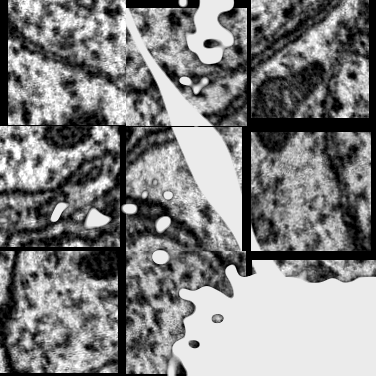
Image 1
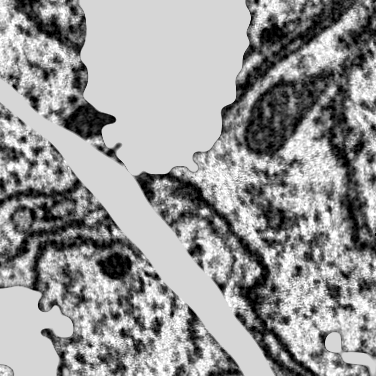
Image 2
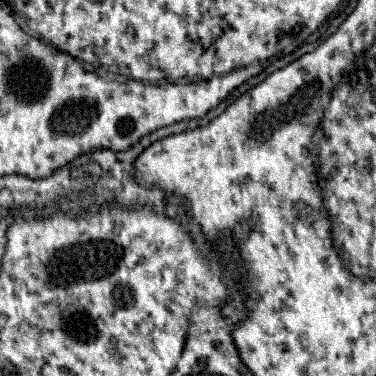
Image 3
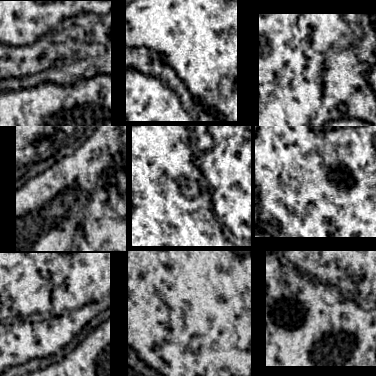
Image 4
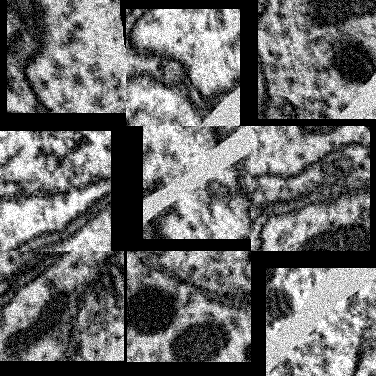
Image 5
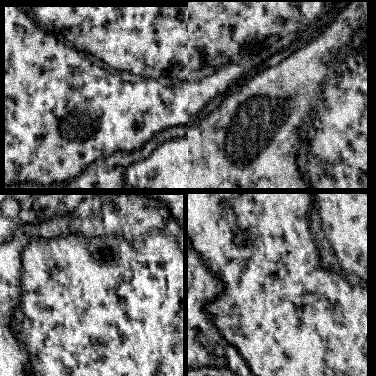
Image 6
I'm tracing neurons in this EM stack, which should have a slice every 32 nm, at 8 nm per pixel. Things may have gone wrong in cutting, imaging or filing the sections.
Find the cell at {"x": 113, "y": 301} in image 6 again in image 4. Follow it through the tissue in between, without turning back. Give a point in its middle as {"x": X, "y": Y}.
{"x": 348, "y": 165}

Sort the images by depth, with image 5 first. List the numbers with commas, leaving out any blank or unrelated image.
5, 3, 4, 1, 2, 6

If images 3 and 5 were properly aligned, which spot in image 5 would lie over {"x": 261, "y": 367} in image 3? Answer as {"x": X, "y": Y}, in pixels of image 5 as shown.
{"x": 56, "y": 102}

